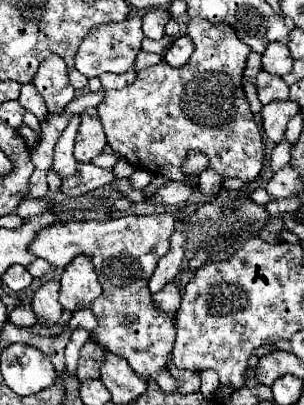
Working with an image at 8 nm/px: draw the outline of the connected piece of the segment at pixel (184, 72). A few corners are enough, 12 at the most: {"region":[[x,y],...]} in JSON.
{"region":[[190,19],[194,53],[106,91],[108,145],[184,181],[202,151],[254,181],[264,143],[242,91],[252,49]]}

